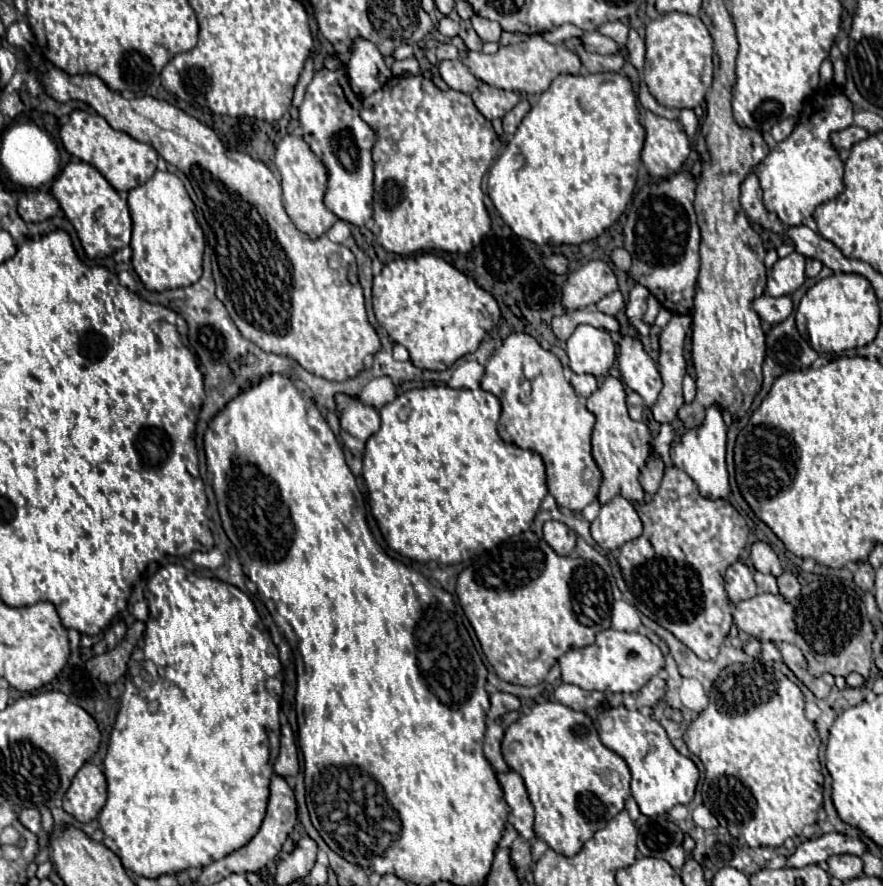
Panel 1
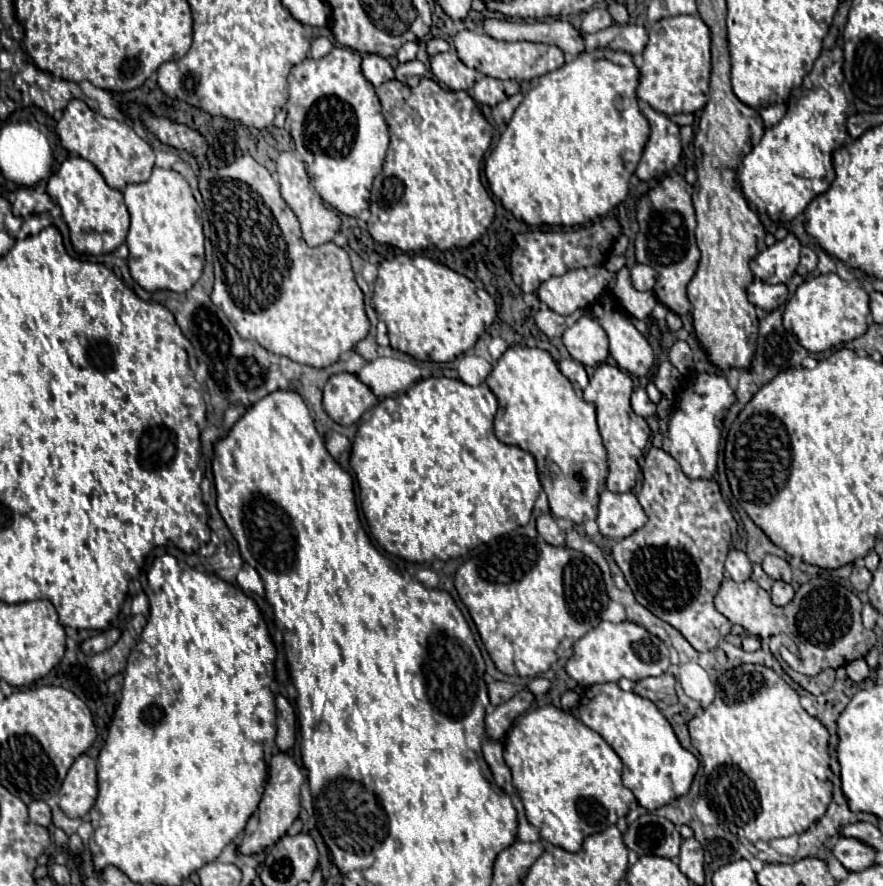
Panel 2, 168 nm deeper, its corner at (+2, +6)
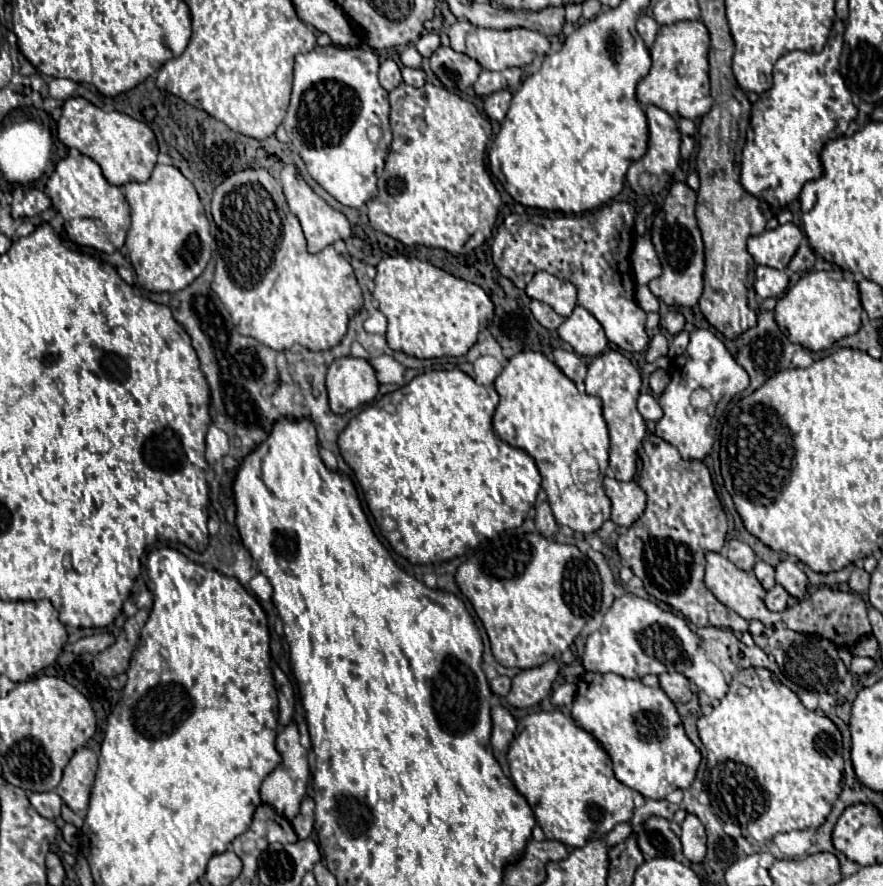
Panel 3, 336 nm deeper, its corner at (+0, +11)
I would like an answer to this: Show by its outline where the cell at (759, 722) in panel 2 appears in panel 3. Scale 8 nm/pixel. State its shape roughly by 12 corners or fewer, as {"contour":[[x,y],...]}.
{"contour":[[767,668],[697,718],[709,788],[767,842],[841,794],[837,726]]}

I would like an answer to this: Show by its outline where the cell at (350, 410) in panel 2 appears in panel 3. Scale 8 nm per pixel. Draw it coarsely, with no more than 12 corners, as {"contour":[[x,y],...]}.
{"contour":[[345,356],[327,372],[335,414],[375,400],[379,382],[363,358]]}

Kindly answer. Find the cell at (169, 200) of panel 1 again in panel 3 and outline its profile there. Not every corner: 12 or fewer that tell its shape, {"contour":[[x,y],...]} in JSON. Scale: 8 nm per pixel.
{"contour":[[155,164],[125,184],[139,284],[179,292],[211,258],[191,180]]}

